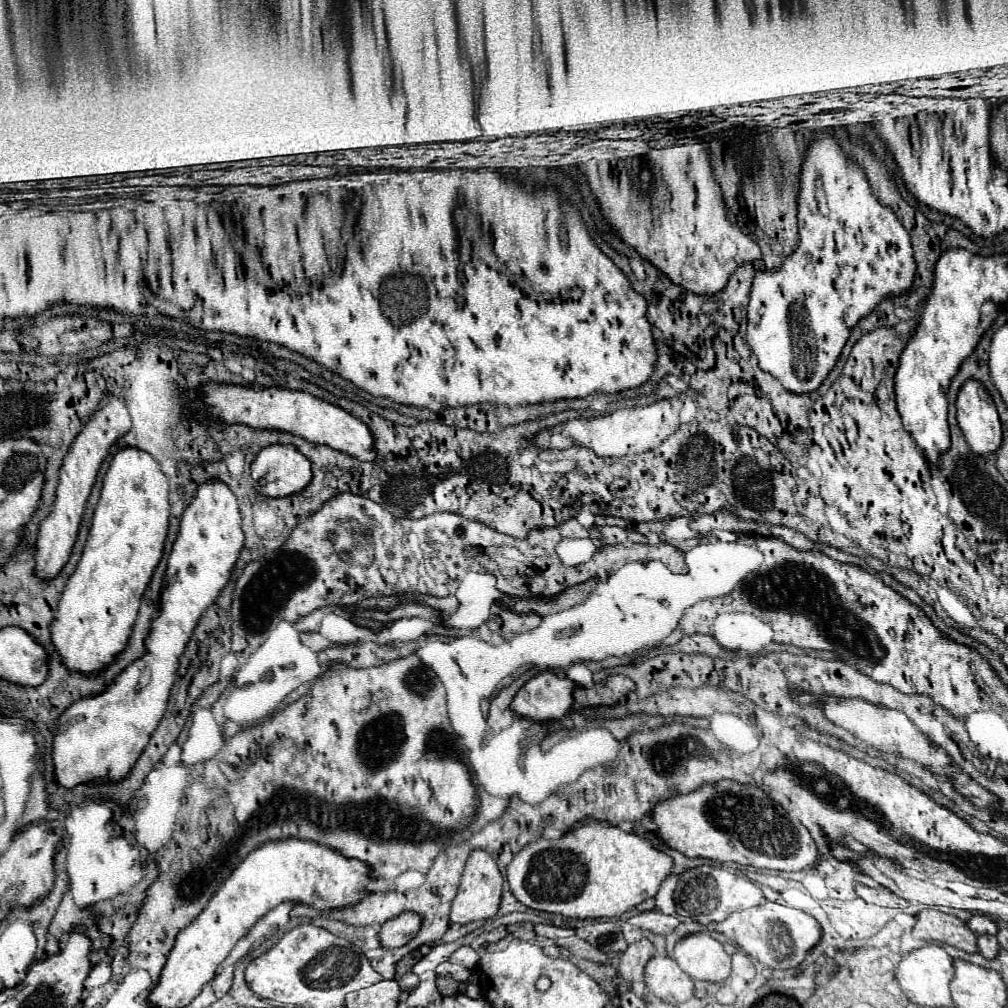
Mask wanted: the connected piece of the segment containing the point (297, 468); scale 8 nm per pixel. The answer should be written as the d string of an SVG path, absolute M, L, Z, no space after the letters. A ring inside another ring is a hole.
M267 446L251 464L255 490L269 498L291 496L303 490L311 476L311 462L295 446Z

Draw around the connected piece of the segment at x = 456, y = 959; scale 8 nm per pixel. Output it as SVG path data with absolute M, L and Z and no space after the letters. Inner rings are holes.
M461 946L459 950L455 950L449 958L449 962L453 964L463 964L465 968L473 968L479 962L479 954L471 948L471 946Z

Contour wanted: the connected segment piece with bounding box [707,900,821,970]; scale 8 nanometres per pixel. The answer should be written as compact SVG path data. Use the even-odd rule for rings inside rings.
M767 900L755 908L733 912L727 920L713 922L707 928L725 934L745 954L749 954L751 958L757 958L761 964L765 964L769 968L777 968L777 970L797 968L805 960L807 952L821 938L821 926L813 916L807 916L801 910L787 908L777 902L767 902Z

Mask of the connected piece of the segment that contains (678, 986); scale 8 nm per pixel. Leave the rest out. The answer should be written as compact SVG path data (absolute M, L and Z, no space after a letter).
M653 956L647 962L645 984L657 998L669 1004L681 1004L693 996L693 978L669 956Z

